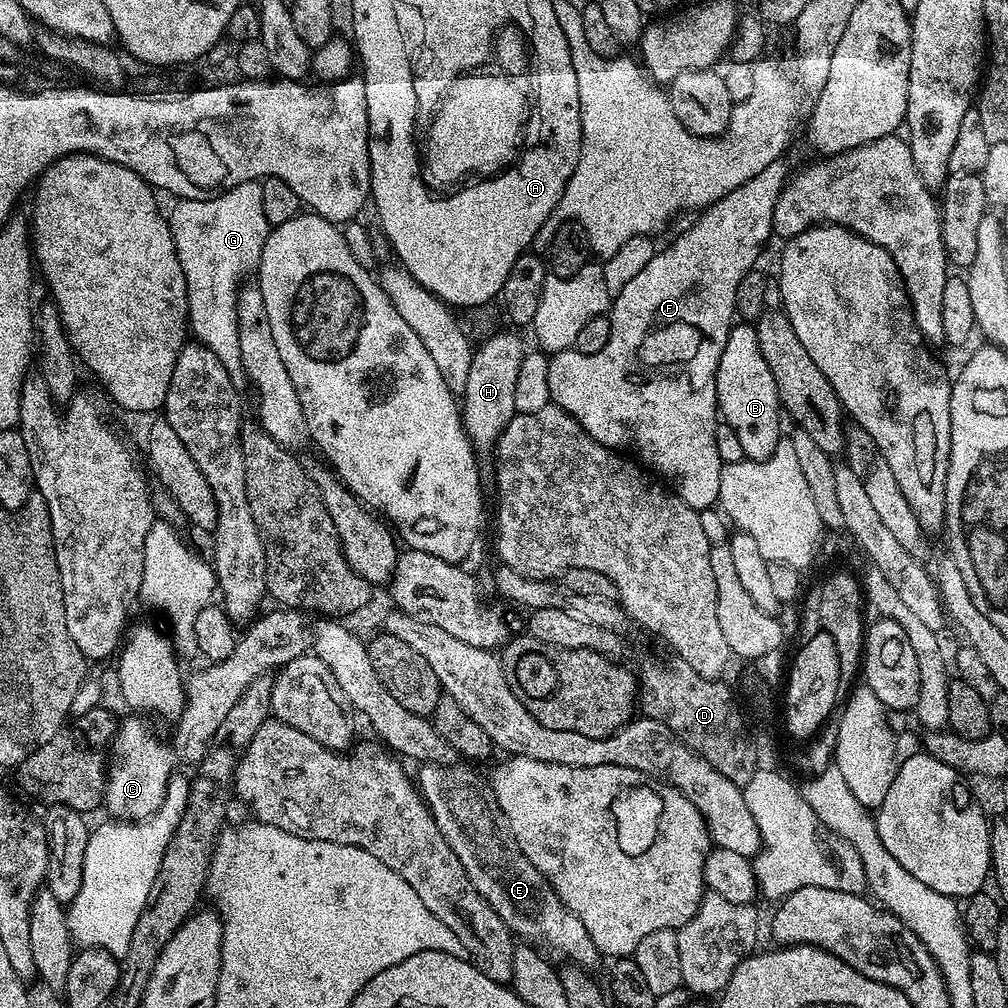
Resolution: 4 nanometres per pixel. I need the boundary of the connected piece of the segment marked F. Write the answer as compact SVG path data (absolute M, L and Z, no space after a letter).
M783 159L770 162L762 174L754 174L750 182L742 182L730 194L726 194L715 204L708 205L699 213L700 216L669 248L661 247L654 258L644 267L640 273L627 286L622 286L620 292L615 293L612 307L610 309L610 342L598 350L598 354L582 354L577 352L575 347L568 346L565 352L560 352L555 357L549 359L550 366L550 394L551 403L557 404L566 414L580 423L582 430L594 438L602 446L613 449L621 454L631 454L645 469L651 470L661 481L666 482L667 487L675 492L686 506L697 510L713 507L720 499L720 479L722 478L722 463L717 447L715 446L715 430L718 423L718 409L716 407L716 375L718 374L718 362L722 358L722 350L726 350L728 335L734 327L734 317L736 311L736 295L738 294L738 282L746 278L748 272L757 267L756 259L760 256L760 251L764 248L764 243L768 239L773 239L772 223L774 222L774 206L778 206L778 198L784 190L784 185L790 179L790 171L784 165Z

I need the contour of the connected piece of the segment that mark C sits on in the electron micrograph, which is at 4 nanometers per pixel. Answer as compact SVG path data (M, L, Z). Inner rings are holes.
M128 714L116 726L116 735L112 737L110 749L110 763L106 769L106 783L104 785L103 803L108 804L113 817L121 820L147 820L162 806L168 793L168 780L177 771L176 763L180 756L168 744L163 744L154 733L148 729L149 721L136 714Z

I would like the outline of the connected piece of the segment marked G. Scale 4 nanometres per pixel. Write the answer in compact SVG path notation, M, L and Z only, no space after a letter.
M247 180L230 190L210 196L207 200L177 199L170 212L172 237L178 254L178 262L186 278L188 295L188 322L190 332L199 343L206 345L222 366L229 370L240 368L238 350L238 314L236 313L236 293L238 285L248 271L255 269L270 231L266 214L262 210L262 190L255 180Z

